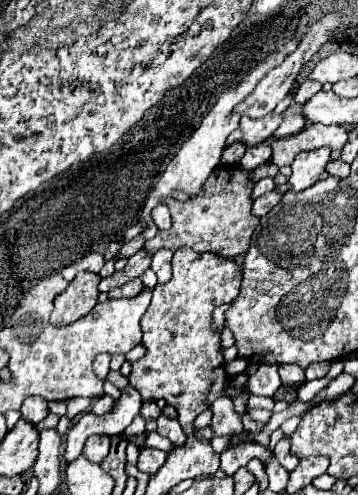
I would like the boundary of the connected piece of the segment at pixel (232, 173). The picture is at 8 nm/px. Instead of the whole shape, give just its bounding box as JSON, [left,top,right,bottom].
[143,165,259,257]

